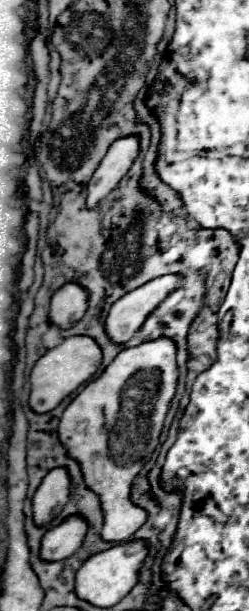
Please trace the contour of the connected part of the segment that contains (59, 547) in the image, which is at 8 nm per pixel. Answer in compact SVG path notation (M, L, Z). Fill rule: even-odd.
M69 517L65 523L53 527L49 533L45 533L39 557L49 563L71 557L81 547L85 533L87 533L85 519Z

